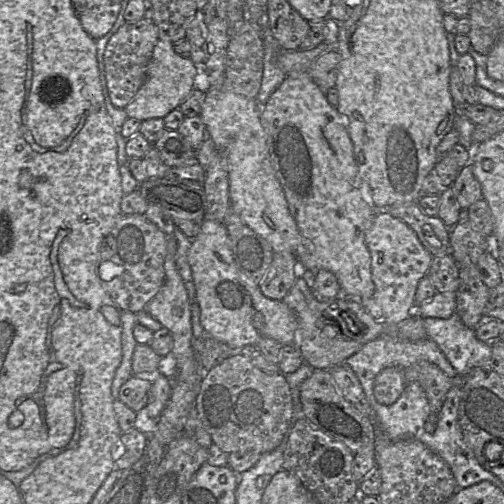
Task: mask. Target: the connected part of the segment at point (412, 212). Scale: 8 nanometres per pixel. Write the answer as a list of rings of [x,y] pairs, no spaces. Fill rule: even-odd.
[[[418,202],[391,207],[388,211],[415,231],[433,257],[450,253],[450,228],[439,216],[427,216]]]

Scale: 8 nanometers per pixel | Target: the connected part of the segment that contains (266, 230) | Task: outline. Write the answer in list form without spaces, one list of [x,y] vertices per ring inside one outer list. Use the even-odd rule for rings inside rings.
[[[224,83],[223,86],[210,86],[205,91],[199,116],[205,125],[206,136],[211,138],[217,153],[228,165],[229,209],[266,240],[274,253],[295,255],[301,244],[301,235],[270,164],[260,106],[256,100],[234,93]]]

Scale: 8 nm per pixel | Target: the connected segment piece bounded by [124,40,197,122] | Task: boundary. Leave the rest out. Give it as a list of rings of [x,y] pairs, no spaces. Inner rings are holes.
[[[158,40],[148,64],[146,80],[134,98],[124,108],[127,117],[145,121],[163,119],[177,109],[191,94],[196,77],[196,66],[189,58],[183,58],[173,50],[172,42]]]

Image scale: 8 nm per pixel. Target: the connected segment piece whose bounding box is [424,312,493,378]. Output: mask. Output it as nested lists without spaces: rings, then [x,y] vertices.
[[[457,312],[448,319],[424,318],[427,337],[441,349],[461,378],[474,367],[492,369],[492,344],[480,341],[476,330],[468,328]]]

